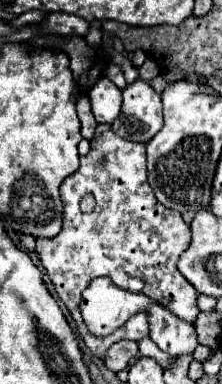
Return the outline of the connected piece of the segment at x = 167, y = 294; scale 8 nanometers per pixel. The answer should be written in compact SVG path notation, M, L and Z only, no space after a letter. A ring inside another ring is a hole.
M98 125L90 139L90 153L80 159L80 169L64 181L60 195L64 203L64 229L54 239L38 241L38 257L54 283L58 297L76 321L80 337L96 357L104 357L108 347L120 339L140 341L148 335L146 313L130 317L128 325L118 327L108 339L96 339L86 329L78 305L82 291L96 277L110 277L114 285L126 291L148 295L186 323L196 321L196 315L200 313L196 305L198 293L176 269L180 253L190 245L190 227L182 221L178 211L164 207L154 197L146 177L144 143L124 141L110 125ZM88 193L94 197L96 205L92 213L82 213L80 201Z

